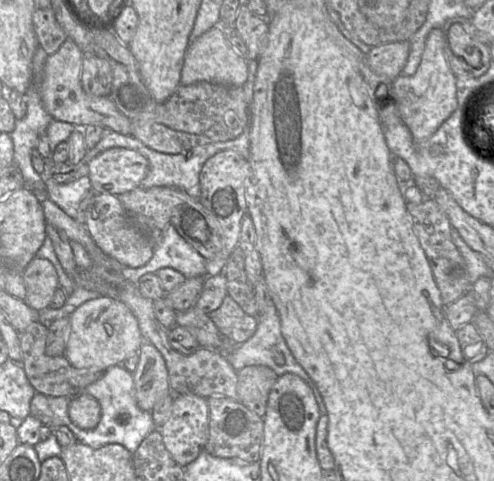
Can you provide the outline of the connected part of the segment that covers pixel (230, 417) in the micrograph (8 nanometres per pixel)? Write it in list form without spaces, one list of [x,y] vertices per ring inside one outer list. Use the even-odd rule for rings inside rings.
[[[213,396],[206,399],[209,408],[209,436],[204,449],[212,456],[245,462],[259,462],[264,437],[263,418],[232,399]]]

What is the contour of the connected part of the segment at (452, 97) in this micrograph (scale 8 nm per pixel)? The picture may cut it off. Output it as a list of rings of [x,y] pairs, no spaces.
[[[432,29],[426,39],[425,49],[416,73],[412,76],[400,74],[393,82],[394,98],[396,101],[398,116],[410,130],[416,145],[424,144],[438,130],[438,128],[458,108],[456,75],[450,69],[444,47],[447,41],[447,33],[442,29]]]

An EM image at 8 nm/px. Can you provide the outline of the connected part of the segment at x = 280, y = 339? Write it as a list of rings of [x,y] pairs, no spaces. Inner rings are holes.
[[[268,292],[265,297],[267,301],[267,307],[265,308],[263,314],[261,314],[261,311],[259,311],[258,308],[258,316],[256,317],[258,320],[258,327],[255,334],[247,341],[240,344],[235,344],[235,346],[229,352],[224,353],[225,358],[236,371],[239,371],[240,369],[248,366],[263,365],[272,369],[278,375],[278,377],[286,373],[293,373],[299,376],[312,390],[321,415],[327,415],[325,404],[317,387],[315,386],[309,375],[306,373],[306,371],[302,368],[302,366],[296,361],[286,344],[286,341],[281,332],[281,320],[278,310],[276,309],[275,304],[270,298]],[[278,351],[281,352],[284,356],[283,365],[276,364],[273,359],[272,352]]]

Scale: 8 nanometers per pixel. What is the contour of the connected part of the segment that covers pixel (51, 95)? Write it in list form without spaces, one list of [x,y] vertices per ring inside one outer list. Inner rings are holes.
[[[70,39],[64,41],[55,53],[47,56],[40,87],[46,111],[53,120],[73,124],[76,128],[98,125],[122,135],[131,135],[131,120],[120,113],[108,97],[92,96],[83,90],[80,81],[83,57],[83,52]]]

